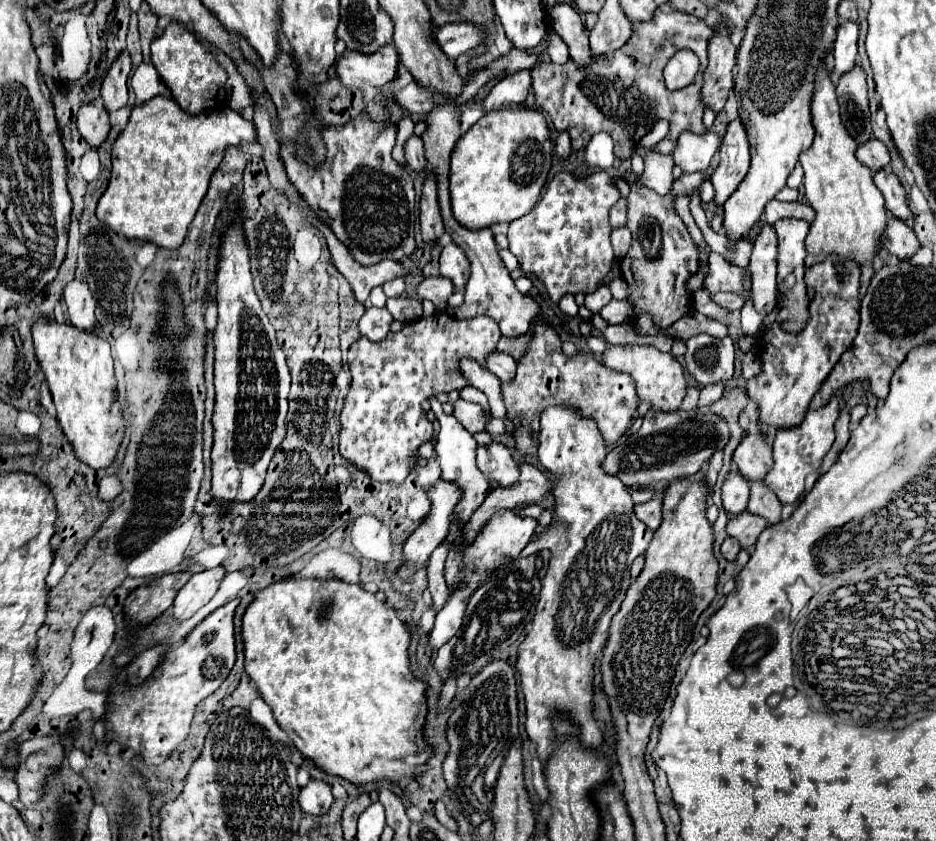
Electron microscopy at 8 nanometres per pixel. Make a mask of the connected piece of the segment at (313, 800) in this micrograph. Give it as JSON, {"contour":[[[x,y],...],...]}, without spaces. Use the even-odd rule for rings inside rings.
{"contour":[[[310,779],[308,785],[304,785],[300,789],[300,807],[304,813],[310,813],[310,815],[322,815],[330,809],[334,797],[332,797],[332,791],[330,791],[330,785],[320,781],[320,779]]]}

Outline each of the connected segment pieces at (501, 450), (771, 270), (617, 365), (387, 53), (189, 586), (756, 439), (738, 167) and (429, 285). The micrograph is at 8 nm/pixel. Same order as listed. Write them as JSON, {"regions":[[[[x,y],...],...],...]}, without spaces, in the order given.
{"regions":[[[[492,441],[490,445],[478,445],[476,449],[478,469],[496,485],[510,487],[518,479],[518,467],[510,449],[504,443]]],[[[764,223],[754,241],[750,257],[752,271],[752,299],[758,313],[768,315],[776,303],[776,231],[774,225]]],[[[608,345],[604,351],[604,365],[608,369],[628,373],[636,383],[636,395],[640,401],[652,405],[658,411],[676,411],[686,395],[686,381],[680,363],[672,353],[662,353],[654,345]]],[[[384,45],[372,55],[360,51],[344,51],[334,63],[334,75],[348,89],[362,89],[366,85],[382,87],[392,81],[398,67],[396,47]]],[[[224,565],[194,573],[174,599],[174,605],[172,605],[174,617],[190,619],[202,605],[206,605],[216,595],[224,575],[226,575]]],[[[760,429],[746,433],[736,447],[732,461],[748,481],[764,479],[772,467],[772,445],[768,445],[768,435]]],[[[742,119],[728,123],[728,131],[720,145],[720,163],[714,167],[710,181],[716,189],[714,203],[724,205],[724,201],[736,191],[736,185],[744,179],[750,167],[750,145],[744,131]]],[[[428,277],[428,279],[422,279],[416,293],[420,299],[430,299],[436,305],[436,309],[444,309],[446,299],[454,293],[454,285],[446,277]]]]}

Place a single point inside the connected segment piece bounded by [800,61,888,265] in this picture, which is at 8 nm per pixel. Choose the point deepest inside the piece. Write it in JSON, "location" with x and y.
{"location":[850,215]}

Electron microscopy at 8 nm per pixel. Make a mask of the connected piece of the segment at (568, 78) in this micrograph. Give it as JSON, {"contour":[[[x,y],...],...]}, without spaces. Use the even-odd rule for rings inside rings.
{"contour":[[[658,9],[652,21],[634,23],[632,31],[630,41],[622,49],[606,55],[594,55],[586,67],[578,67],[572,59],[564,65],[546,61],[532,67],[532,91],[538,107],[552,119],[558,131],[566,129],[570,133],[574,149],[584,149],[594,133],[606,131],[614,139],[614,153],[620,159],[628,159],[632,157],[636,143],[642,139],[636,137],[638,127],[646,125],[648,133],[658,119],[670,121],[668,137],[654,147],[658,153],[672,153],[680,133],[684,131],[706,131],[702,123],[704,105],[700,103],[700,87],[704,67],[708,65],[706,45],[714,31],[706,27],[702,19],[676,9]],[[678,49],[692,49],[700,57],[700,71],[688,87],[670,91],[664,85],[662,69]]]}

